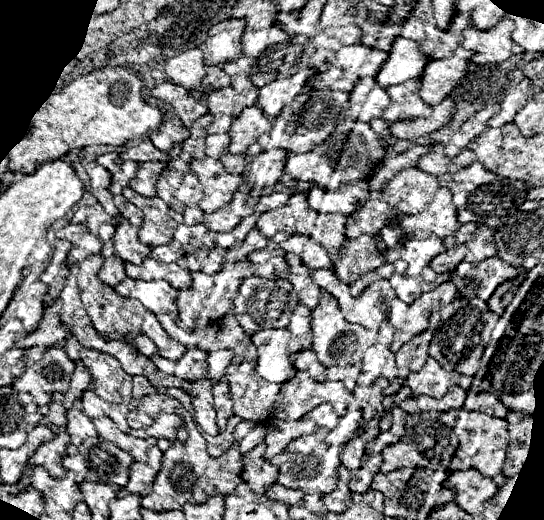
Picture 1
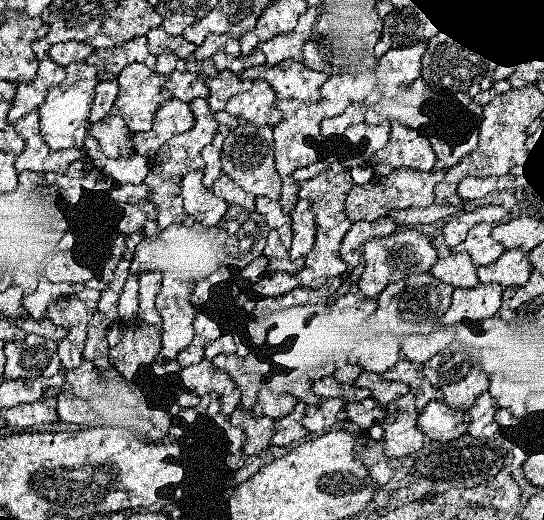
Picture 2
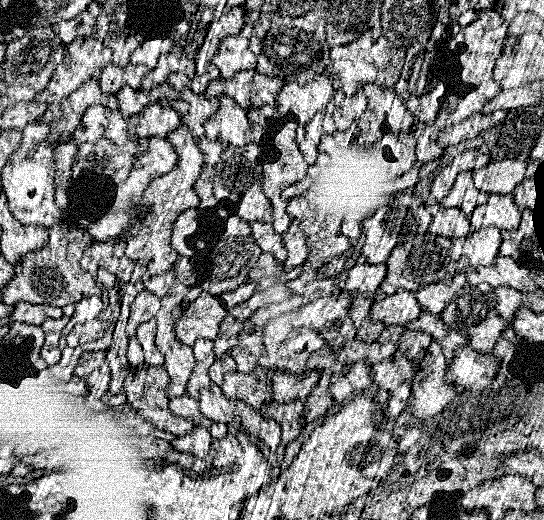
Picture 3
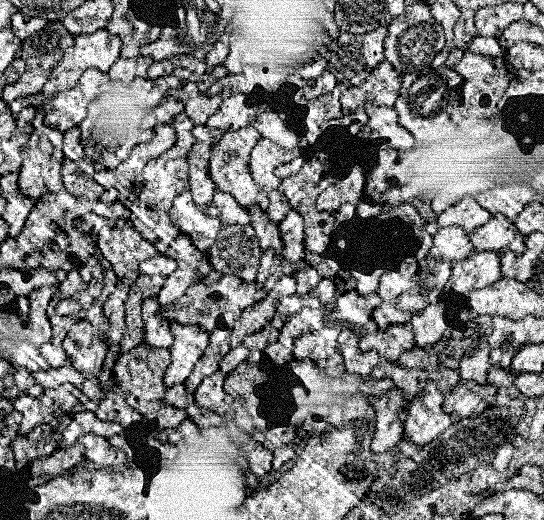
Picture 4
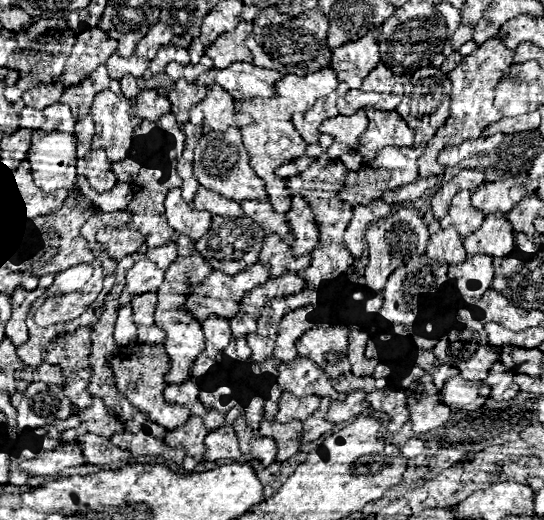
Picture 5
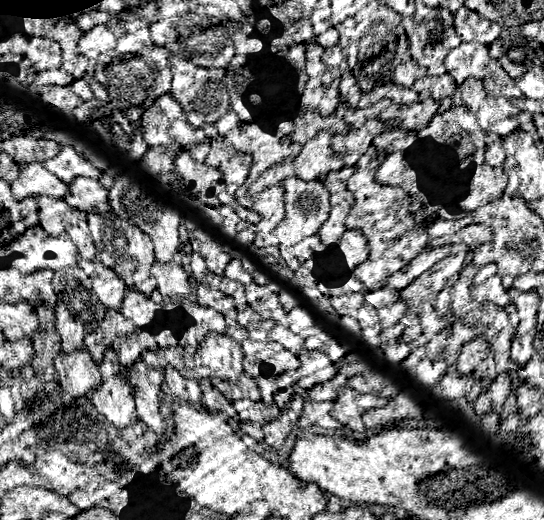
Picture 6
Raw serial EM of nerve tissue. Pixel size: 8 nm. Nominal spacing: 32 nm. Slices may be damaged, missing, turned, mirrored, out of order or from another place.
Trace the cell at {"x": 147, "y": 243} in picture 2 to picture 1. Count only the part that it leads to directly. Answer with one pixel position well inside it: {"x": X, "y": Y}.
{"x": 193, "y": 365}

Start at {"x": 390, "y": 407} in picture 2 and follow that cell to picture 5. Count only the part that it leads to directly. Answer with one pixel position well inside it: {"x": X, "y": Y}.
{"x": 427, "y": 414}

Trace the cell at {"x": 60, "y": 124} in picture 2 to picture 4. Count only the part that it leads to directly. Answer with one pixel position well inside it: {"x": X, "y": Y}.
{"x": 42, "y": 159}

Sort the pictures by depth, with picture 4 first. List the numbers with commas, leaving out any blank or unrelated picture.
4, 6, 1, 3, 5, 2

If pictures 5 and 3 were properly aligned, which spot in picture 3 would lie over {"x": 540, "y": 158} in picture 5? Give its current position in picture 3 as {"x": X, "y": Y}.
{"x": 543, "y": 133}

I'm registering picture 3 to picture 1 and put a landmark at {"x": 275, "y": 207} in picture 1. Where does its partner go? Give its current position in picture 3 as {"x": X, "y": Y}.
{"x": 329, "y": 262}

